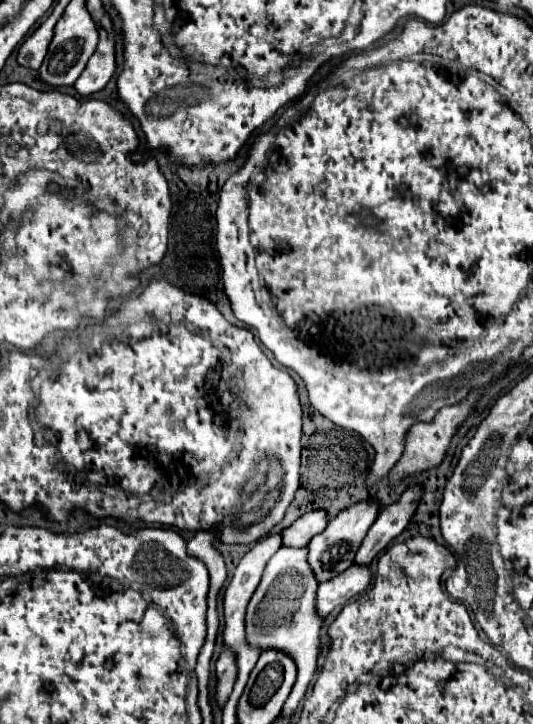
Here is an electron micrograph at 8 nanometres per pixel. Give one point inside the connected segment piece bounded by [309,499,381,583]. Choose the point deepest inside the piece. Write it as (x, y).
(332, 551)

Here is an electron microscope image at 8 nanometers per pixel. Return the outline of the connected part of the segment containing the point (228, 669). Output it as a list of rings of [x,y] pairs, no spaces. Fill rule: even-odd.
[[[225,649],[219,655],[217,663],[215,663],[215,671],[217,671],[217,701],[219,701],[221,707],[227,701],[227,697],[231,695],[235,679],[237,679],[237,663],[235,663],[233,657],[235,655],[229,649]]]

